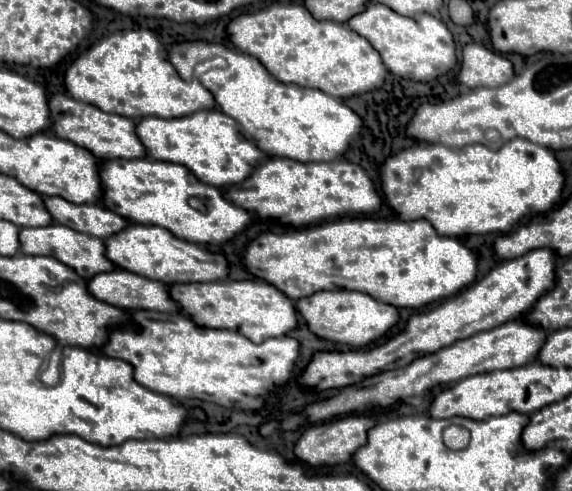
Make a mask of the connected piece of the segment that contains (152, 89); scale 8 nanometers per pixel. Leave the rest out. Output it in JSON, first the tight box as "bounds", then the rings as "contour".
{"bounds":[63,29,215,119],"contour":[[[149,29],[117,31],[99,39],[71,63],[63,81],[73,99],[129,119],[149,115],[171,119],[215,107],[213,95],[201,83],[183,81],[173,65],[165,61],[165,47]]]}

